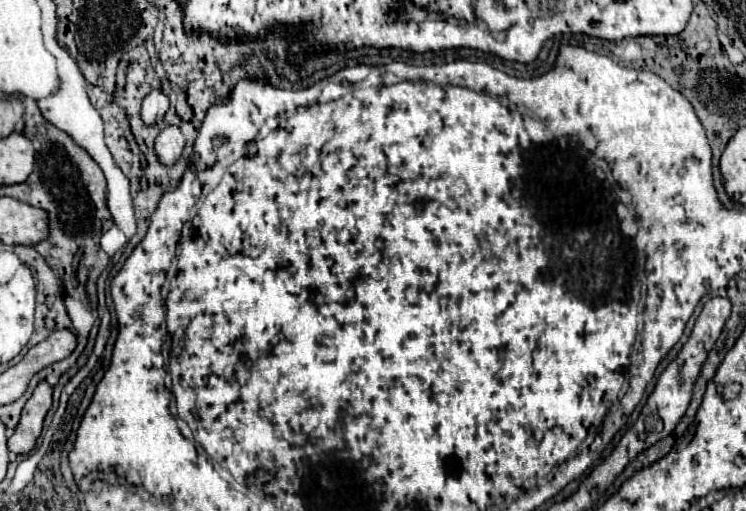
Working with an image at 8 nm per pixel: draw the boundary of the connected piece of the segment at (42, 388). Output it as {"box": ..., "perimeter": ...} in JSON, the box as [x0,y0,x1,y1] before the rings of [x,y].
{"box":[9,381,53,455],"perimeter":[[[41,381],[35,387],[33,395],[23,407],[23,415],[19,425],[15,427],[15,433],[9,437],[9,451],[25,455],[35,447],[43,429],[43,419],[51,409],[51,395],[53,395],[53,389],[47,381]]]}

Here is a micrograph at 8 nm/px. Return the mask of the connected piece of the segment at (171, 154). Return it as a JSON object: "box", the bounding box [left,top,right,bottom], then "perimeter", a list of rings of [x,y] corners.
{"box":[155,125,185,165],"perimeter":[[[165,125],[155,141],[157,157],[163,161],[163,165],[173,165],[179,159],[179,153],[185,147],[185,137],[177,125]]]}

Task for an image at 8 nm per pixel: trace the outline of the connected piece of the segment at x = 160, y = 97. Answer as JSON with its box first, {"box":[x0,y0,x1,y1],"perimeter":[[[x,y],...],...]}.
{"box":[141,87,169,125],"perimeter":[[[157,87],[157,89],[153,89],[153,91],[143,99],[141,119],[143,119],[147,125],[159,123],[159,121],[163,121],[163,115],[165,115],[167,109],[169,109],[169,97],[167,97],[167,93],[165,93],[161,87]]]}

